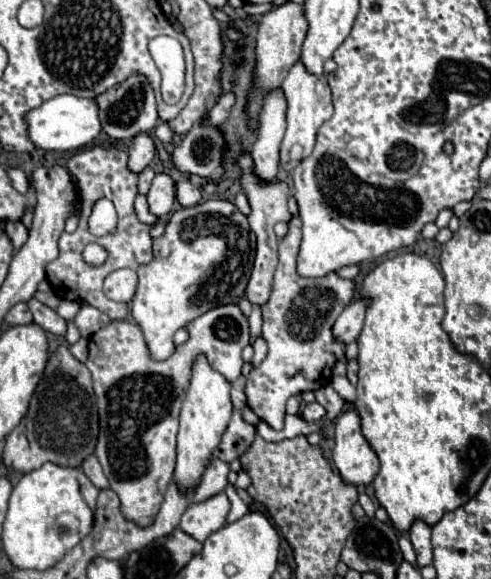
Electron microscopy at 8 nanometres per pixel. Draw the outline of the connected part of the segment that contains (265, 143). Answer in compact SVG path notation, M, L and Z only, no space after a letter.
M271 91L261 111L261 127L253 145L253 175L263 183L277 181L279 169L279 145L285 133L285 99L283 91Z

